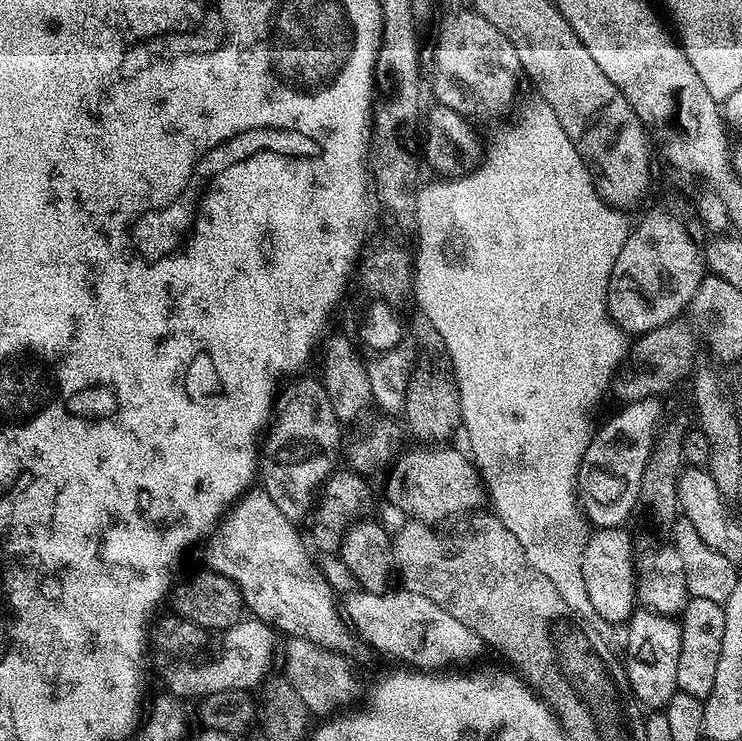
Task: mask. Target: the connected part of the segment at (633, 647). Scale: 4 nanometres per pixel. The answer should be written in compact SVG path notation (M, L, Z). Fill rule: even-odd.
M633 611L626 621L628 641L622 651L624 673L628 675L628 685L632 694L645 709L663 710L668 707L670 698L678 691L678 654L682 654L682 634L680 620L645 612Z

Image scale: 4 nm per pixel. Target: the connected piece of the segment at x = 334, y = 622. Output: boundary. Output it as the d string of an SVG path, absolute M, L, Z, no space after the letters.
M262 490L249 491L236 502L224 517L218 531L211 537L207 545L207 567L233 580L240 587L247 611L255 619L271 624L277 633L285 632L285 637L288 638L306 638L318 646L329 648L332 652L351 653L353 629L338 603L337 594L332 591L330 582L326 582L326 578L321 574L319 563L314 559L306 540L304 545L304 540L296 528L299 527L288 520L286 514L282 514L282 510L278 510L278 506L274 506L272 499Z

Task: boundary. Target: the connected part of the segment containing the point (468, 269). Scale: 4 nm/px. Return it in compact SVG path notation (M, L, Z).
M547 110L541 112L532 112L529 116L521 118L517 124L512 124L493 144L487 145L484 153L484 163L476 168L475 171L467 174L457 175L455 178L440 178L435 181L437 184L425 183L416 194L416 235L414 237L414 301L418 307L419 315L425 316L430 322L430 326L434 326L434 330L438 330L438 334L442 334L442 342L446 342L446 350L450 354L450 362L452 363L452 374L456 378L458 386L458 394L460 395L460 419L462 421L462 429L468 435L468 444L472 447L470 451L471 459L477 468L480 469L481 476L484 477L487 495L490 497L490 504L493 504L494 515L502 522L502 526L506 526L506 530L510 530L510 534L514 534L514 538L518 538L518 542L522 542L522 550L526 550L526 558L530 562L530 566L534 566L534 570L538 570L538 574L546 574L546 578L550 578L550 582L554 582L554 590L558 590L558 594L562 594L562 602L566 602L566 606L570 606L570 610L574 610L576 616L580 616L589 622L597 619L596 611L593 604L590 603L590 594L586 594L586 582L582 582L582 554L584 547L590 535L589 521L586 519L586 512L580 509L582 505L581 497L578 495L578 481L580 478L580 463L588 455L588 447L594 435L594 423L592 419L596 416L596 407L604 400L604 395L610 392L614 381L617 379L616 371L620 368L620 363L627 361L630 356L630 336L629 333L619 328L612 317L608 314L608 279L614 270L614 262L618 258L618 250L622 250L622 246L626 242L630 231L630 220L628 220L623 211L617 210L600 197L600 193L596 190L596 181L593 173L590 171L585 159L580 155L580 151L574 146L574 142L570 142L570 138L566 138L566 130L562 130L562 126L558 122L558 118L554 118L554 114Z

